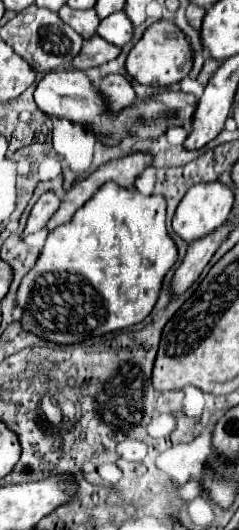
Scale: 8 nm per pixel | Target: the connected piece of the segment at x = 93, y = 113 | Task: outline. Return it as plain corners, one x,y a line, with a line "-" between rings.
55,70
45,74
35,88
35,102
43,114
65,118
83,126
87,132
99,136
105,146
117,146
125,136
147,140
147,138
159,138
161,134
167,132
167,128
173,126
189,128
193,112
197,108
197,98
193,94
165,90
145,100
137,100
135,104
123,108
121,112
109,112
105,96
101,96
99,88
93,86
89,76
83,74
81,70

